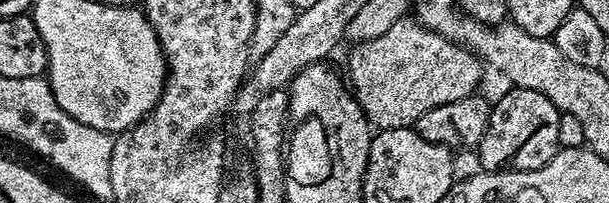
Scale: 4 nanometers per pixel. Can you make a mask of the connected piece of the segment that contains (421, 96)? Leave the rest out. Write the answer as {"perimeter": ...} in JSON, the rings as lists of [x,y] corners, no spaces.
{"perimeter":[[[414,17],[396,21],[380,37],[355,43],[349,49],[349,86],[367,120],[378,131],[414,127],[428,109],[460,101],[481,88],[482,60],[470,48],[446,39]]]}

